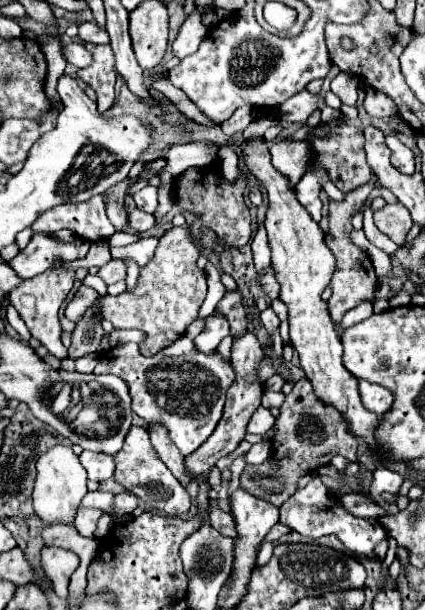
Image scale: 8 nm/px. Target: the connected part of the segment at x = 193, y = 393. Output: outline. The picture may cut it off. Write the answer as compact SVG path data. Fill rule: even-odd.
M180 337L170 349L162 349L154 357L144 357L136 343L124 343L110 349L94 367L96 375L112 373L122 377L130 389L132 411L148 425L162 425L182 455L196 451L216 429L226 391L234 383L234 367L220 353L198 353L192 339Z

